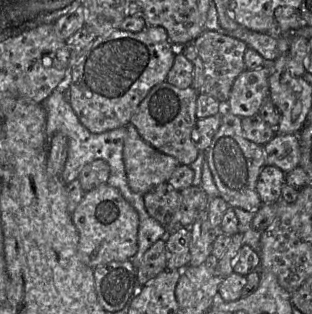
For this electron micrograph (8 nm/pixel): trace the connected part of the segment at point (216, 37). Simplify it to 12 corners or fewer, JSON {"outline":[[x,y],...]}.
{"outline":[[205,30],[192,44],[203,61],[199,93],[228,101],[248,45]]}

